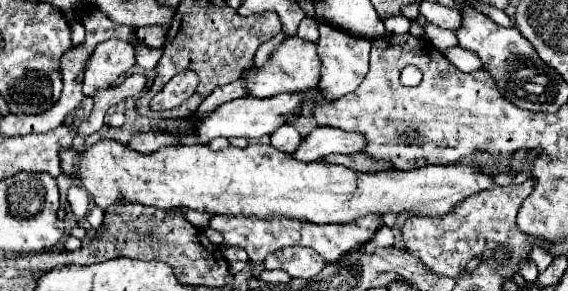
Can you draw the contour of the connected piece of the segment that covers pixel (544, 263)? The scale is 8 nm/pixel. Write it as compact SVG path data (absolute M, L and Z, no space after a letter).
M533 248L533 254L531 254L531 260L537 264L537 268L539 268L539 272L543 272L549 264L551 264L551 256L549 256L549 252L545 252L545 250L541 250L541 248Z

